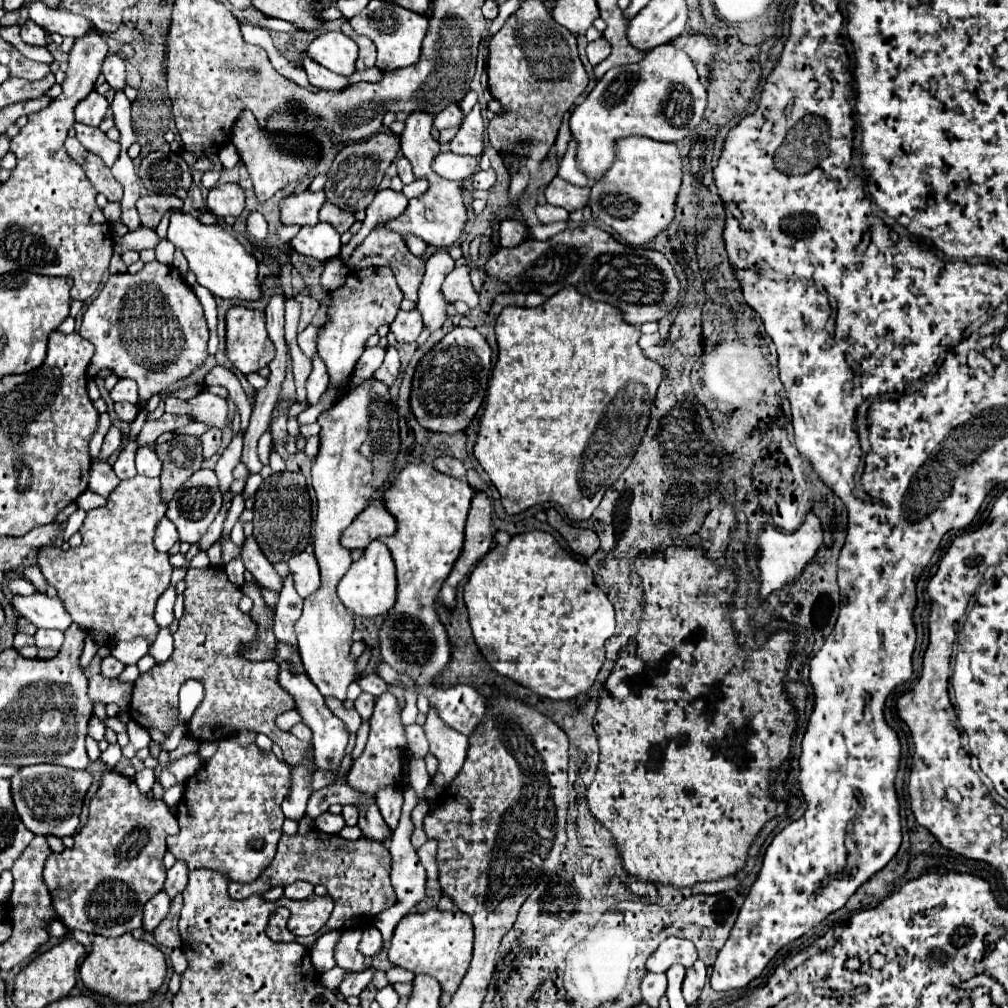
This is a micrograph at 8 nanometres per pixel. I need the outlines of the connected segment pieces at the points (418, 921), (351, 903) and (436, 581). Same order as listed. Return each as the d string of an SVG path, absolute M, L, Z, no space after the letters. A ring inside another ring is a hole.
M428 909L424 913L408 913L394 929L388 957L394 965L410 969L412 973L426 973L440 981L444 991L456 991L472 959L472 921L458 909L440 911Z
M318 829L308 831L306 835L282 835L278 843L278 853L272 861L272 865L266 869L266 875L262 873L254 883L240 885L240 883L230 883L228 893L232 899L236 897L250 897L250 895L262 895L262 883L266 881L268 885L274 885L272 881L278 883L278 879L288 879L280 883L294 883L298 879L308 879L310 883L320 883L328 889L328 895L334 899L334 911L326 925L316 933L322 935L332 929L356 929L370 925L382 911L390 909L396 903L396 893L390 885L390 865L392 865L392 855L390 851L378 843L378 841L368 841L364 837L356 841L342 839L340 835L330 835L330 833L320 833ZM270 873L292 873L290 877L278 877Z
M424 463L406 465L384 493L384 503L396 517L398 531L392 537L380 537L380 541L390 549L396 565L398 595L378 631L380 655L392 669L408 675L418 689L432 687L452 655L448 633L436 611L436 599L462 553L472 493L464 479L448 477Z

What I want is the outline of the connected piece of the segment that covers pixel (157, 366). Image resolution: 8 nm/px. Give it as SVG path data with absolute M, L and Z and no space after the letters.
M158 261L146 263L144 269L136 275L130 275L130 273L110 275L106 285L98 293L98 297L88 305L82 317L80 335L96 347L96 353L88 365L88 377L94 377L100 369L106 367L106 369L112 369L118 377L134 379L138 383L140 401L144 403L152 395L162 395L168 389L176 387L178 381L186 379L208 357L208 351L206 351L208 327L206 327L204 309L198 297L186 283L182 283L174 267L162 265Z

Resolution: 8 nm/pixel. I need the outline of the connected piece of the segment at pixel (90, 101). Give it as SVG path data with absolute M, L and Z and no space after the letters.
M92 91L88 97L84 97L78 105L76 105L76 121L82 121L86 125L94 125L98 127L108 111L108 101L104 95Z

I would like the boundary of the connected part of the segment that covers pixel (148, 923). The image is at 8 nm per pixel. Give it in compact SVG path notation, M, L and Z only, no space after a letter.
M156 893L156 897L152 897L146 905L144 905L144 923L142 927L146 931L154 931L158 927L158 923L166 917L170 907L170 897L168 893Z

